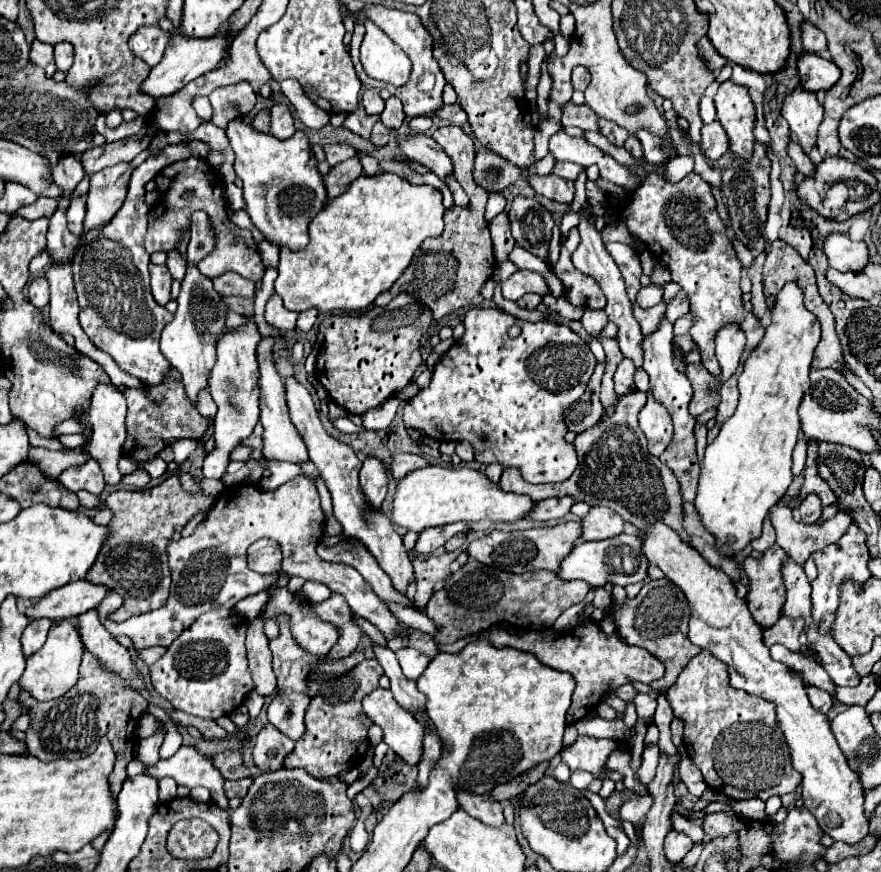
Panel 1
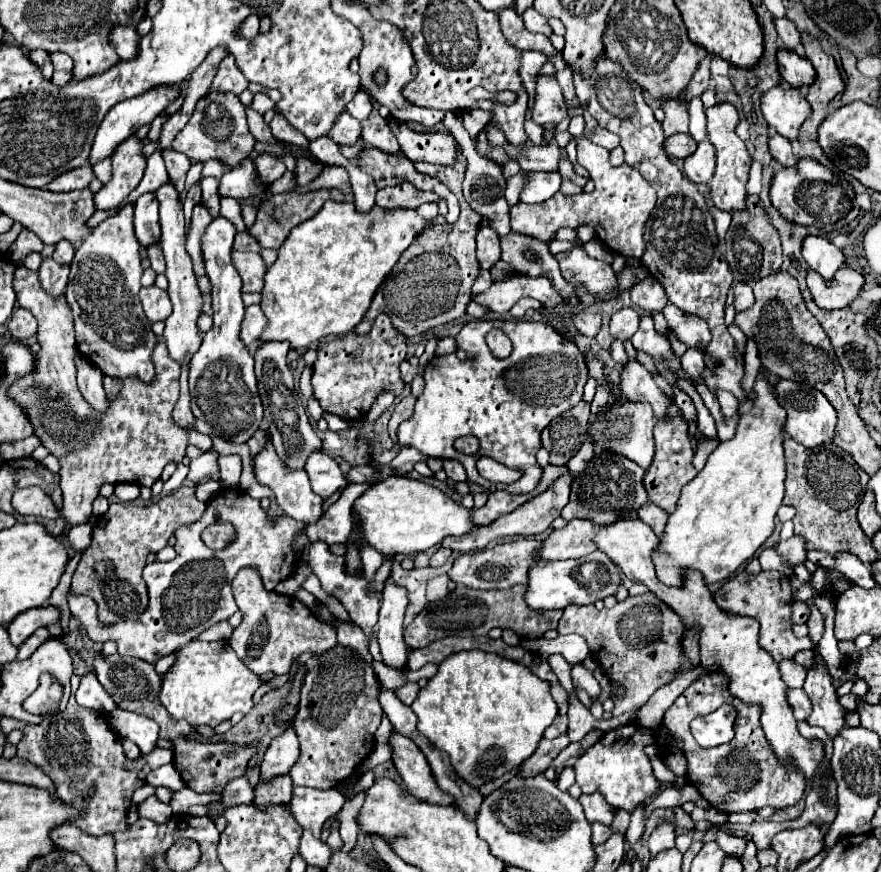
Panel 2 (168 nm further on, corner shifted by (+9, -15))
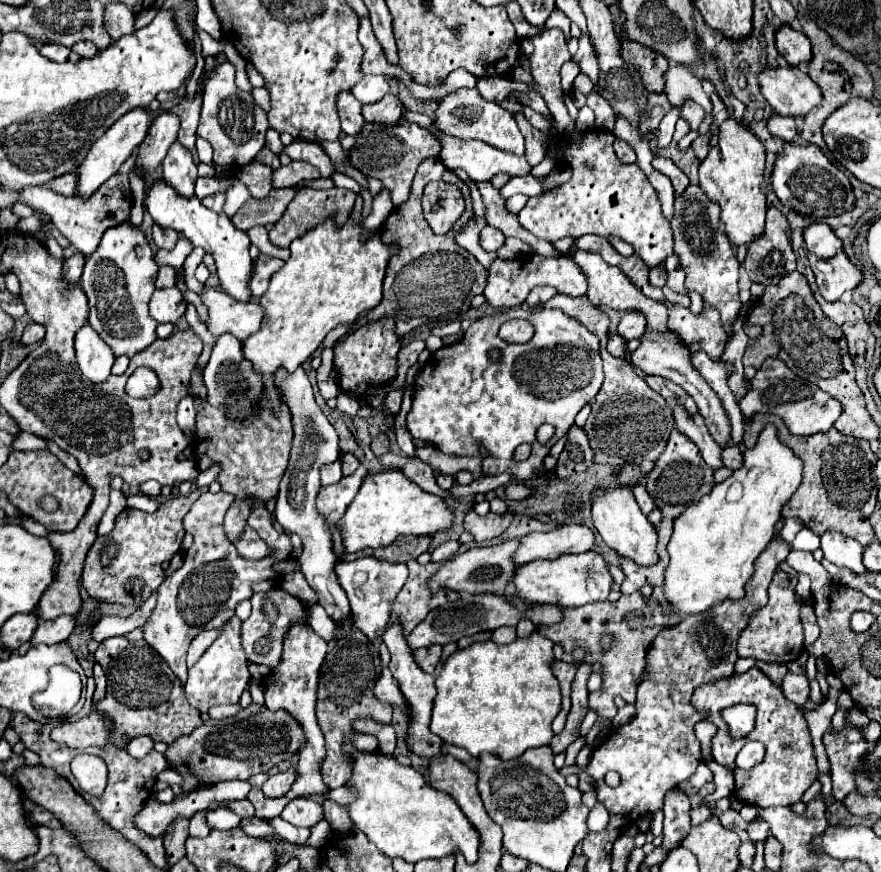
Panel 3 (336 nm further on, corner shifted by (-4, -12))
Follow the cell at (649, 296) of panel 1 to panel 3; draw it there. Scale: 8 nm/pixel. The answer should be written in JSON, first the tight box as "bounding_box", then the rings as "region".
{"bounding_box":[617,311,647,341],"region":[[[627,311],[627,313],[621,317],[619,325],[617,325],[617,333],[619,333],[623,339],[631,341],[631,339],[641,337],[641,335],[645,333],[645,327],[647,327],[647,321],[645,321],[643,313]]]}

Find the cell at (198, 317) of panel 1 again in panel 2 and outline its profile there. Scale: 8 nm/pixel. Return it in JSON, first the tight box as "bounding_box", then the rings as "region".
{"bounding_box":[156,180,202,366],"region":[[[168,180],[166,184],[162,184],[156,192],[156,198],[160,202],[160,226],[162,226],[162,238],[160,238],[160,246],[164,250],[164,258],[166,258],[166,278],[170,282],[168,286],[168,296],[174,304],[174,312],[172,316],[166,320],[166,330],[164,330],[164,340],[168,346],[168,352],[174,360],[178,360],[182,366],[186,366],[186,358],[194,356],[194,352],[200,348],[200,334],[198,334],[198,326],[196,320],[200,316],[202,310],[202,294],[198,290],[196,284],[196,276],[192,270],[192,262],[190,256],[184,250],[186,244],[186,234],[184,234],[184,212],[182,212],[182,202],[180,202],[180,194],[176,190],[176,186],[172,184],[172,180]]]}

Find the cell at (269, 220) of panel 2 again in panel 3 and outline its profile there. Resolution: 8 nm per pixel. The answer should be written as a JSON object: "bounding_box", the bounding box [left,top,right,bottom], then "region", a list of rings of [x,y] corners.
{"bounding_box":[269,187,357,247],"region":[[[303,187],[303,189],[299,189],[297,197],[287,205],[283,217],[269,231],[269,239],[277,247],[289,247],[293,239],[297,239],[305,231],[313,229],[317,223],[325,221],[329,215],[335,215],[339,219],[339,223],[343,225],[345,217],[349,217],[349,213],[353,209],[355,199],[357,199],[357,193],[353,193],[351,189],[339,189],[339,187],[333,187],[333,189],[309,189],[309,187]]]}

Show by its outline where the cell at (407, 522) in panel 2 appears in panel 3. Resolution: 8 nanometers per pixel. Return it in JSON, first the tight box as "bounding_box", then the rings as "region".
{"bounding_box":[339,469,455,553],"region":[[[387,469],[371,473],[351,505],[347,507],[339,527],[343,531],[343,545],[347,553],[355,553],[365,547],[387,547],[399,535],[437,535],[453,527],[455,513],[445,501],[433,493],[423,491],[417,483],[409,481],[399,469]]]}

